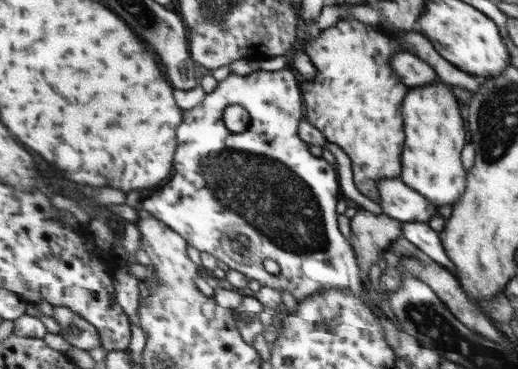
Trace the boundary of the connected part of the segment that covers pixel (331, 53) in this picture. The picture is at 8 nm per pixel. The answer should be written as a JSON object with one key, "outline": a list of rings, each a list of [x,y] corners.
{"outline":[[[354,16],[342,18],[336,25],[322,30],[318,38],[311,39],[308,34],[305,36],[304,53],[310,56],[317,69],[314,77],[301,80],[307,104],[307,121],[320,130],[326,141],[336,144],[348,154],[352,160],[356,188],[374,202],[380,198],[379,187],[376,185],[380,179],[401,177],[400,157],[404,147],[404,129],[400,107],[408,87],[398,81],[388,63],[388,59],[400,51],[404,51],[400,41],[380,33],[379,25],[370,25]]]}

